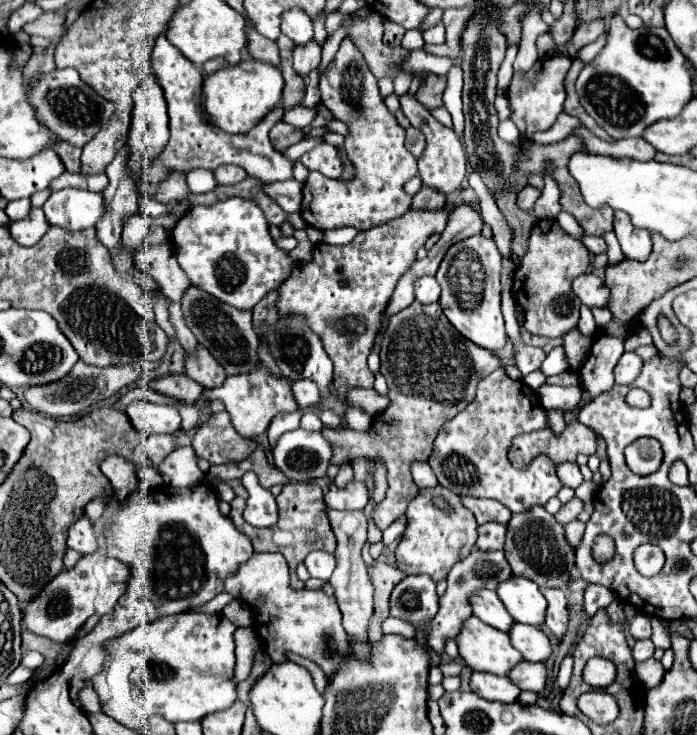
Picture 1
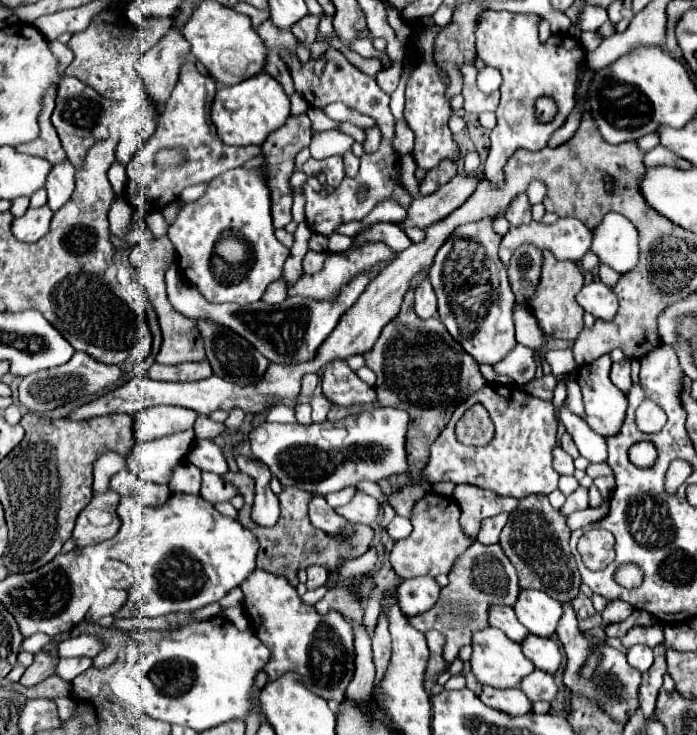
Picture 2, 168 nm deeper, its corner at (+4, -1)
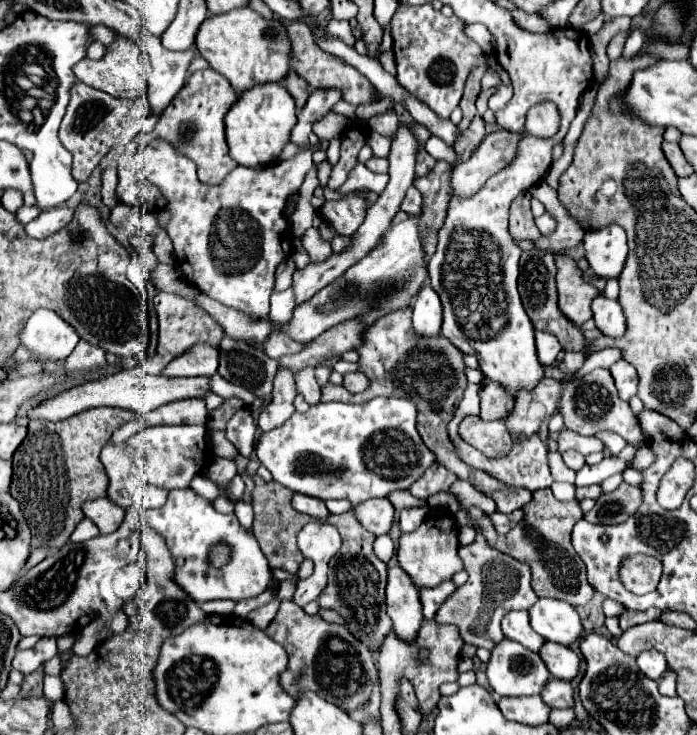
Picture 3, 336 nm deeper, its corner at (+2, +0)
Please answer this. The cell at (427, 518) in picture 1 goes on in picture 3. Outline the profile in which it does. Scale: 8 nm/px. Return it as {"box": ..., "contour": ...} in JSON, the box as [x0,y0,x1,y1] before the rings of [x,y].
{"box":[398,508,464,588],"contour":[[[434,508],[428,518],[410,534],[402,534],[398,548],[398,562],[408,572],[412,582],[418,588],[434,588],[440,582],[450,580],[456,572],[464,568],[458,556],[458,530],[454,526],[454,518],[444,508]]]}

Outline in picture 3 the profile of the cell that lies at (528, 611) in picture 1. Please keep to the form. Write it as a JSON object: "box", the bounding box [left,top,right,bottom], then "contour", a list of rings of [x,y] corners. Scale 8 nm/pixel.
{"box":[530,598,582,646],"contour":[[[540,598],[530,610],[532,628],[546,640],[572,646],[582,638],[582,622],[574,606],[562,600]]]}

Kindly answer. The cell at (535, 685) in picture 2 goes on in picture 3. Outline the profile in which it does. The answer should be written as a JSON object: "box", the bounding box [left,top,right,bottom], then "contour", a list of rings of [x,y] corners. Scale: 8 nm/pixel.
{"box":[540,678,574,708],"contour":[[[552,678],[540,696],[550,708],[574,708],[574,690],[566,680]]]}

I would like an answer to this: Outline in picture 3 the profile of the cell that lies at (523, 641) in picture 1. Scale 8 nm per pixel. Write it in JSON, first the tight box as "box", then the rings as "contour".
{"box":[540,642,580,680],"contour":[[[546,642],[540,650],[540,656],[550,670],[550,674],[558,680],[574,680],[580,670],[580,658],[572,648],[566,648],[562,644]]]}

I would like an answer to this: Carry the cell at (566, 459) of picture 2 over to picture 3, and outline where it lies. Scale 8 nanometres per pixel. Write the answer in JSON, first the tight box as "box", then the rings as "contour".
{"box":[562,450,586,470],"contour":[[[574,450],[564,452],[564,454],[562,454],[562,458],[564,458],[564,464],[566,464],[568,468],[572,468],[572,470],[580,470],[580,468],[586,464],[584,456],[582,456],[582,454],[578,454],[578,452],[574,452]]]}

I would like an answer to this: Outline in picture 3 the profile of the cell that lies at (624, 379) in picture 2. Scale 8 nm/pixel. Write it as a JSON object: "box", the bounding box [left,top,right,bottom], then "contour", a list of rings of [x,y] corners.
{"box":[610,360,638,402],"contour":[[[620,360],[610,368],[610,372],[612,372],[612,378],[616,382],[616,388],[618,388],[618,394],[622,400],[628,402],[632,396],[636,396],[638,374],[636,374],[636,368],[632,364],[628,364],[626,360]]]}

